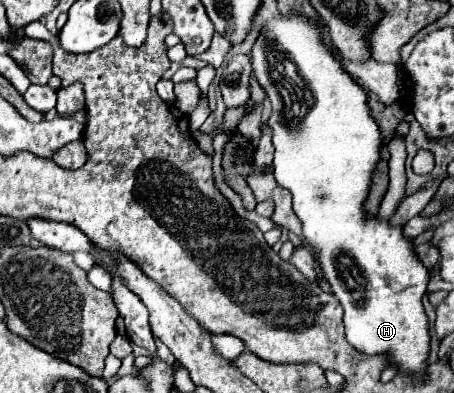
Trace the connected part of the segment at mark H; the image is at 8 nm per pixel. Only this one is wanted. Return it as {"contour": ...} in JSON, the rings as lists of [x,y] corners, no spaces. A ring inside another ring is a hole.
{"contour":[[[279,16],[279,20],[271,20],[269,26],[259,34],[259,38],[253,44],[251,50],[251,66],[253,66],[253,76],[255,80],[261,84],[261,88],[265,90],[269,102],[271,102],[271,116],[267,120],[267,126],[273,130],[273,146],[275,146],[275,158],[273,158],[273,168],[275,168],[275,180],[279,186],[287,188],[293,194],[293,210],[299,216],[301,224],[303,224],[303,242],[305,246],[313,252],[323,278],[327,280],[327,284],[331,286],[333,296],[339,300],[339,304],[343,306],[345,314],[343,314],[343,322],[345,322],[345,332],[347,332],[347,340],[365,354],[381,354],[381,352],[389,352],[389,362],[397,362],[401,372],[415,372],[421,374],[425,370],[425,360],[429,354],[429,332],[427,332],[427,316],[423,314],[423,304],[421,298],[425,294],[427,282],[429,282],[429,270],[423,266],[423,262],[419,260],[415,246],[413,246],[413,238],[405,236],[403,228],[405,224],[391,224],[391,220],[381,220],[377,216],[367,216],[365,210],[365,200],[369,196],[369,188],[371,188],[371,176],[375,172],[375,164],[379,164],[381,160],[381,148],[379,148],[379,128],[375,128],[375,120],[371,120],[371,112],[367,112],[367,94],[363,92],[363,88],[359,86],[359,82],[343,68],[343,64],[339,60],[335,60],[335,52],[327,52],[327,48],[323,48],[323,36],[319,36],[319,28],[315,28],[315,24],[311,24],[311,20],[299,20],[299,16]]]}

